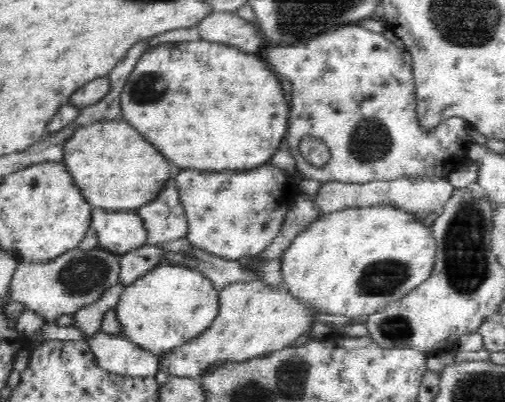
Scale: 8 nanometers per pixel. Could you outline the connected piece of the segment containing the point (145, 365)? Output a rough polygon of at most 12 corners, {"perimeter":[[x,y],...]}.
{"perimeter":[[119,334],[87,339],[96,363],[128,377],[155,377],[160,355]]}

